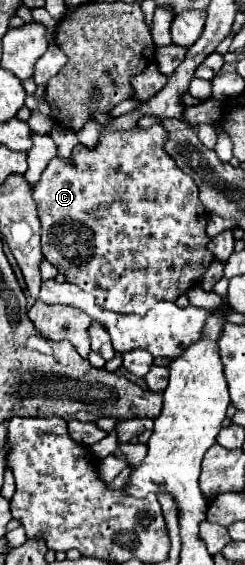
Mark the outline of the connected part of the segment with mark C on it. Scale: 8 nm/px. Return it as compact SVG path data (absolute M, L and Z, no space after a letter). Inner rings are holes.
M153 125L145 131L141 129L129 129L129 131L115 131L115 133L103 133L95 149L87 149L85 145L77 145L73 149L71 161L63 161L55 157L47 169L41 175L41 181L33 189L33 199L37 203L37 213L41 219L41 245L43 245L43 255L45 259L59 269L59 273L73 285L77 285L83 291L89 291L95 295L97 305L103 309L109 309L113 313L135 313L135 315L145 315L157 301L175 301L179 295L187 293L191 287L199 285L201 277L205 275L207 267L213 261L213 255L207 249L209 237L205 233L207 219L205 217L205 207L199 201L197 185L189 175L185 175L175 161L165 153L163 143L167 139L167 131L161 125Z

